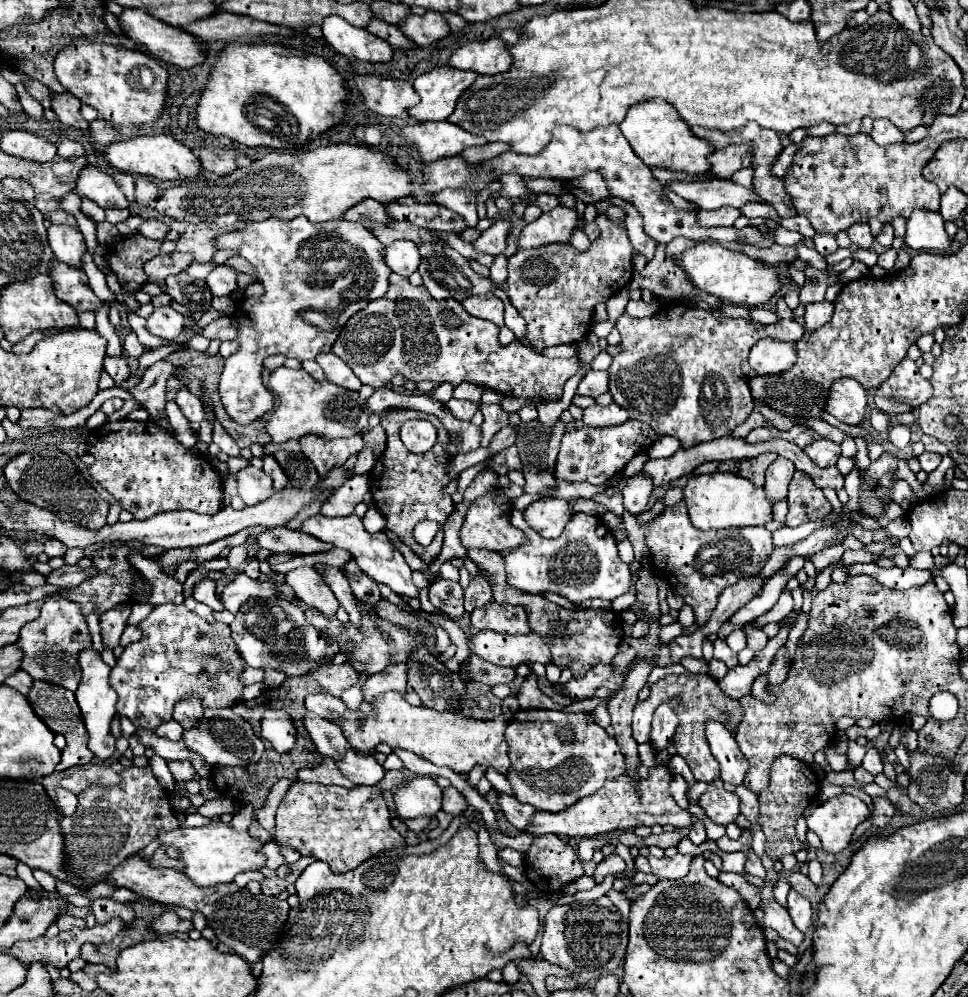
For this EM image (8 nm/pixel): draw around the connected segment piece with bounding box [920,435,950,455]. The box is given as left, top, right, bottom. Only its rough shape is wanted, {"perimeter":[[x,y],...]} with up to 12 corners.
{"perimeter":[[922,435],[926,451],[948,455],[948,449],[938,439]]}

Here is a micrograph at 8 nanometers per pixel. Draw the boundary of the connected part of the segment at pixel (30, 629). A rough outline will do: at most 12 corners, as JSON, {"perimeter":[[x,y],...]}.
{"perimeter":[[48,595],[14,645],[32,679],[76,691],[92,645],[80,603]]}

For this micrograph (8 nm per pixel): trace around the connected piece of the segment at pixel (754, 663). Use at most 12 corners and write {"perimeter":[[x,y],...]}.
{"perimeter":[[788,627],[768,641],[748,665],[736,665],[718,681],[728,697],[748,695],[754,679],[768,669]]}

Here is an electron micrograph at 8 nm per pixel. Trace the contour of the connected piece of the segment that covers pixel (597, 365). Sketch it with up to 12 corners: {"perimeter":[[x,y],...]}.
{"perimeter":[[606,351],[594,357],[594,371],[608,371],[612,357]]}

